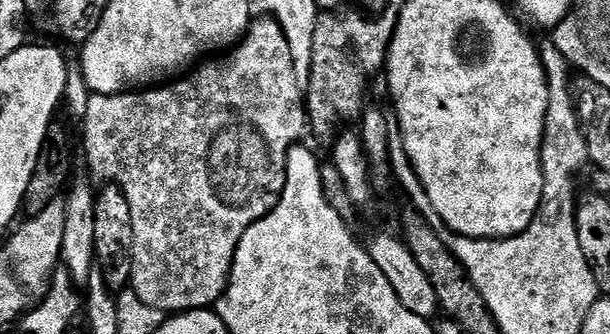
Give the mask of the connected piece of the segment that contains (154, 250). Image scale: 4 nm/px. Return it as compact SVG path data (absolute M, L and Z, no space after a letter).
M257 16L255 20L249 24L247 33L240 38L235 48L233 48L225 57L228 57L225 61L216 61L220 59L205 60L203 64L199 67L193 68L187 75L181 76L179 79L173 80L171 83L161 84L159 87L148 87L143 91L129 91L126 93L97 93L89 96L86 115L82 119L82 125L84 125L84 157L88 160L89 167L92 168L93 174L91 173L91 176L93 178L95 178L94 176L101 177L101 182L118 185L130 203L130 215L134 219L134 251L132 252L132 283L130 288L137 293L138 299L140 299L142 303L146 303L150 307L161 309L166 315L187 313L189 309L207 309L215 306L216 302L220 300L220 296L224 293L224 288L228 286L228 276L232 270L234 255L236 254L236 248L242 239L242 235L249 229L249 227L251 227L252 224L255 223L255 221L261 221L261 219L264 218L280 201L280 196L284 190L284 180L286 179L288 152L292 149L293 145L297 144L297 142L303 138L300 136L302 136L303 133L306 133L306 105L302 100L302 88L298 85L298 79L295 77L294 60L291 59L290 46L287 42L286 35L283 34L283 31L275 18L270 16Z

